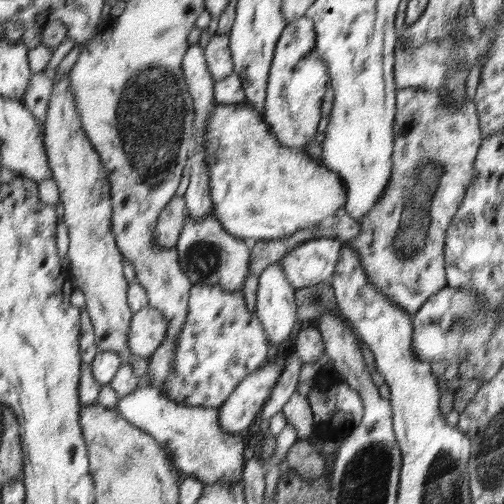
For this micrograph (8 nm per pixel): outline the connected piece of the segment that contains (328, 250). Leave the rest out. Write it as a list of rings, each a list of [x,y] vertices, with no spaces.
[[[322,238],[303,243],[279,260],[283,263],[286,280],[295,289],[328,280],[344,247],[345,244],[338,238]]]

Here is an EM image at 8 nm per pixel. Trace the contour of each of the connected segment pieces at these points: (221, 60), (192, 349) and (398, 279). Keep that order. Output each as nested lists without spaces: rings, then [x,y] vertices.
[[[211,34],[208,44],[203,48],[208,72],[215,81],[233,73],[233,62],[229,49],[229,34]]]
[[[193,285],[188,314],[178,333],[173,371],[161,392],[176,404],[219,408],[231,392],[264,365],[272,352],[261,321],[248,311],[242,291],[227,292],[219,286]]]
[[[422,87],[397,91],[390,181],[373,210],[358,220],[361,224],[358,236],[347,243],[358,253],[368,280],[410,316],[447,284],[443,255],[447,228],[464,198],[466,187],[476,176],[474,162],[483,142],[474,100],[465,96],[464,101],[454,104],[446,95],[439,89]]]

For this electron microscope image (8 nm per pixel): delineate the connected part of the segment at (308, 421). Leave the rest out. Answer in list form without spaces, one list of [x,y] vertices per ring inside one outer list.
[[[294,392],[288,402],[282,407],[281,413],[287,424],[292,424],[298,440],[308,440],[313,434],[313,412],[310,410],[307,397]]]

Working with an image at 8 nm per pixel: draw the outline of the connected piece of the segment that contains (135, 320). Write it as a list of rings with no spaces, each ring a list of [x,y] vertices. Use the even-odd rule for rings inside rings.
[[[146,304],[133,313],[129,328],[129,347],[135,357],[148,358],[166,338],[167,320]]]

